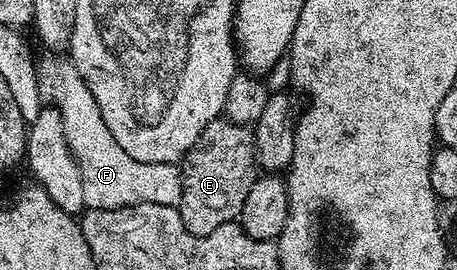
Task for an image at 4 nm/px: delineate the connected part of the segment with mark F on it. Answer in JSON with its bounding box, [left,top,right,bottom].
[36,54,183,209]

